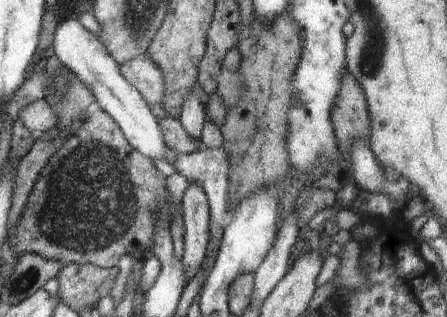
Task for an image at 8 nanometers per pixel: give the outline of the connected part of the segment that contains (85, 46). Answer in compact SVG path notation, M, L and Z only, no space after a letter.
M68 19L56 27L52 45L55 56L94 93L95 105L114 119L126 136L128 143L138 153L142 153L144 157L152 161L165 157L167 147L164 137L162 137L162 131L158 127L157 118L152 114L150 106L141 93L124 79L118 63L94 34L84 28L76 19Z

